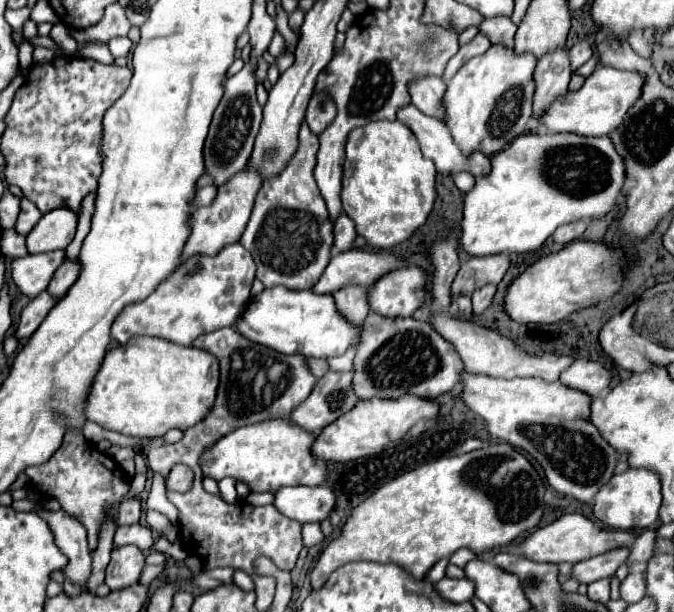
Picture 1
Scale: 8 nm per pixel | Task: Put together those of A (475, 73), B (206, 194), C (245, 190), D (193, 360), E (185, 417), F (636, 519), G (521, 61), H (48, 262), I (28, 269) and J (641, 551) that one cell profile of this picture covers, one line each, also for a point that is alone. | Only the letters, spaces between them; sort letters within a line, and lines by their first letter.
A G
B
C
D E
F
H I
J

